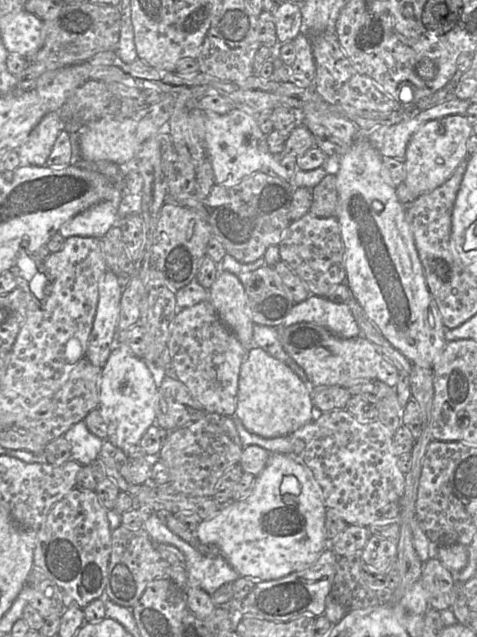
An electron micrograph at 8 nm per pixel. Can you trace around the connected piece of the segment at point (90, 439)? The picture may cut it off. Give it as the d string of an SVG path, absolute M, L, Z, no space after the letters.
M84 420L73 425L64 435L71 445L71 460L82 466L98 458L104 440L91 433Z

